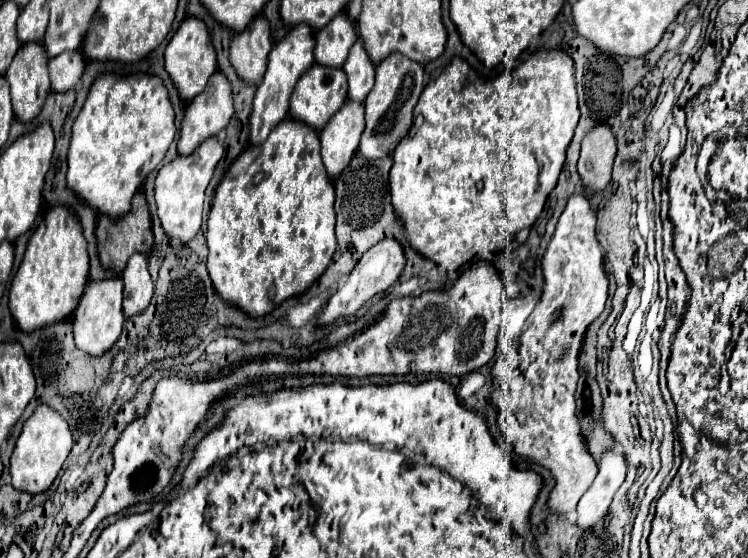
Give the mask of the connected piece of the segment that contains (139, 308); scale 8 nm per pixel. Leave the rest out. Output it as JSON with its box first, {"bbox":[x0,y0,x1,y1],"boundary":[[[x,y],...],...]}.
{"bbox":[122,254,154,316],"boundary":[[[134,254],[128,260],[128,266],[122,272],[122,282],[124,282],[124,302],[122,310],[124,316],[136,316],[142,314],[154,294],[152,278],[148,272],[148,258],[144,254]]]}

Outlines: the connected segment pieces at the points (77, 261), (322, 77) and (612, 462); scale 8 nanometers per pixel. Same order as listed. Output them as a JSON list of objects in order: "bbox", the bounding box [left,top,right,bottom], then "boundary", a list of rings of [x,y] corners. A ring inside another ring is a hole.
[{"bbox":[10,206,88,332],"boundary":[[[66,206],[46,212],[28,240],[24,260],[10,288],[10,312],[22,332],[34,332],[48,324],[68,320],[88,284],[88,252],[82,226]]]},{"bbox":[290,64,348,132],"boundary":[[[314,64],[300,76],[300,80],[294,86],[294,92],[290,98],[290,118],[302,124],[308,124],[316,132],[320,132],[320,128],[324,128],[324,124],[328,124],[328,120],[346,102],[346,94],[348,94],[348,84],[342,68],[328,68],[328,66],[324,68]]]},{"bbox":[578,448,626,526],"boundary":[[[618,448],[604,452],[598,462],[598,474],[592,486],[586,490],[578,502],[578,526],[594,526],[602,520],[610,508],[610,502],[626,478],[626,460]]]}]

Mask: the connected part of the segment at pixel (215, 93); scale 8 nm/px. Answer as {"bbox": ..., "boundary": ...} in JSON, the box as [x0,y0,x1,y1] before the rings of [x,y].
{"bbox":[178,72,234,156],"boundary":[[[214,72],[204,88],[202,94],[198,94],[192,102],[188,102],[186,110],[184,110],[184,120],[182,120],[182,130],[180,130],[180,140],[178,140],[178,152],[182,156],[188,156],[190,152],[196,150],[196,146],[200,146],[206,138],[210,136],[218,136],[218,132],[222,132],[226,128],[226,124],[230,122],[234,114],[234,104],[232,104],[232,90],[228,80],[220,74]]]}

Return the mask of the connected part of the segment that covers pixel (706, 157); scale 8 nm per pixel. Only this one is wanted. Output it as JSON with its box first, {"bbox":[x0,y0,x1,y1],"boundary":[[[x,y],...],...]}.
{"bbox":[697,132,727,191],"boundary":[[[725,132],[723,136],[709,135],[704,140],[703,147],[699,154],[699,160],[697,160],[697,172],[702,180],[702,183],[706,191],[710,190],[710,184],[708,184],[708,178],[706,177],[708,162],[713,156],[714,152],[716,152],[716,150],[718,150],[719,148],[719,146],[717,145],[717,141],[721,138],[726,137],[727,136]]]}

